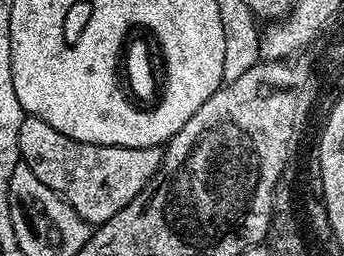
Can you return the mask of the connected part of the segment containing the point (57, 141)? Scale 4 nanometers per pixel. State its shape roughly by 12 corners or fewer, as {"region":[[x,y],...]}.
{"region":[[30,115],[22,164],[92,227],[137,199],[158,145],[81,143]]}

